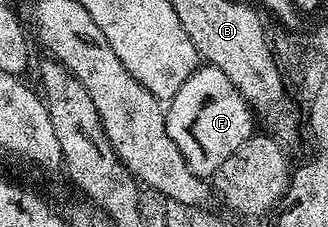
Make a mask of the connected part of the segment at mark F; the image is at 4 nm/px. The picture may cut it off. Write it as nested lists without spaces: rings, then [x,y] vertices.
[[[200,65],[177,88],[177,96],[166,103],[167,131],[173,144],[185,156],[185,164],[199,178],[210,179],[249,140],[253,133],[253,111],[247,101],[237,92],[233,80],[216,66]]]

